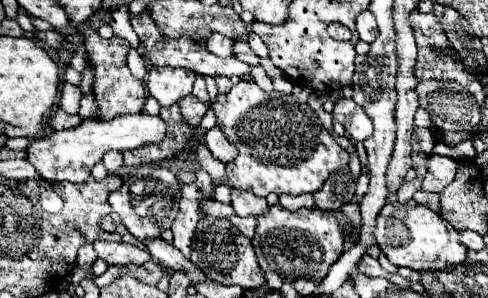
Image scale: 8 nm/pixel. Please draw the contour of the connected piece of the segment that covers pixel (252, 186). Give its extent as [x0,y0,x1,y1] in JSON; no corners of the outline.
[213,80,349,196]

